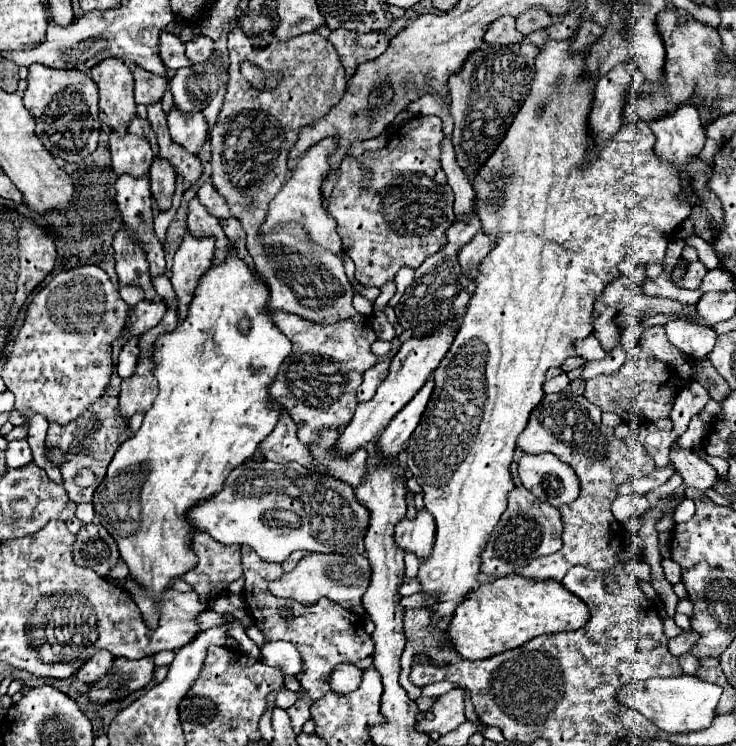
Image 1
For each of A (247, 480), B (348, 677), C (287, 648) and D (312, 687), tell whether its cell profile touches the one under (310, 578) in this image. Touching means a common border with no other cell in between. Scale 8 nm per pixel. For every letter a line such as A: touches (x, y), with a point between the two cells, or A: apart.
A: touches (336, 553)
B: apart
C: apart
D: touches (312, 604)

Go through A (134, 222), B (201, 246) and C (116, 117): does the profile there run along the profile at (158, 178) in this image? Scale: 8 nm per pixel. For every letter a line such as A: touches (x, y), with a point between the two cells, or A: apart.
A: touches (150, 191)
B: apart
C: apart

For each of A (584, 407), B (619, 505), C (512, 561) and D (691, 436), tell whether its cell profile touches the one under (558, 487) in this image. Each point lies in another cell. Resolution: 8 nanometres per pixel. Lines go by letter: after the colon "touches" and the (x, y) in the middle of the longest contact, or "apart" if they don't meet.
A: touches (568, 465)
B: apart
C: touches (538, 498)
D: apart

